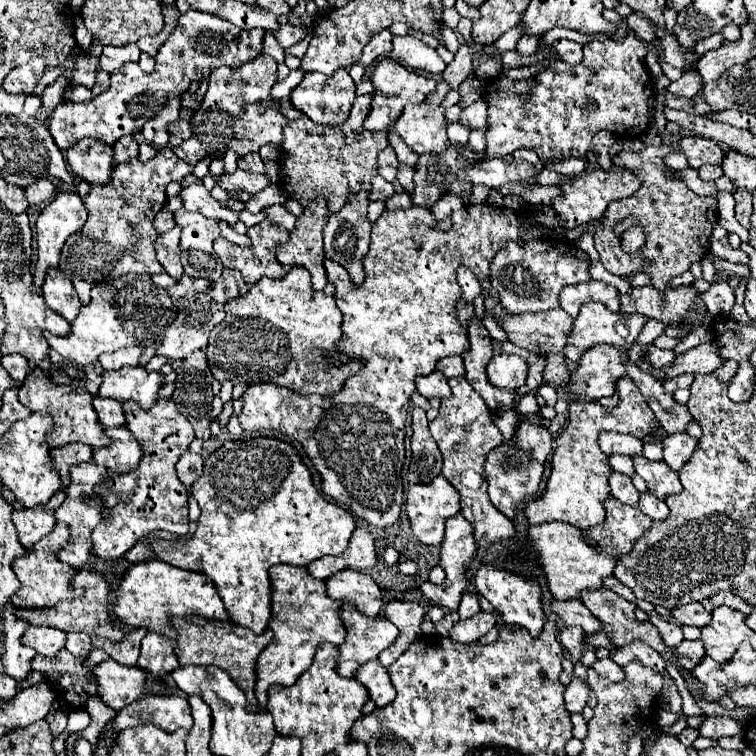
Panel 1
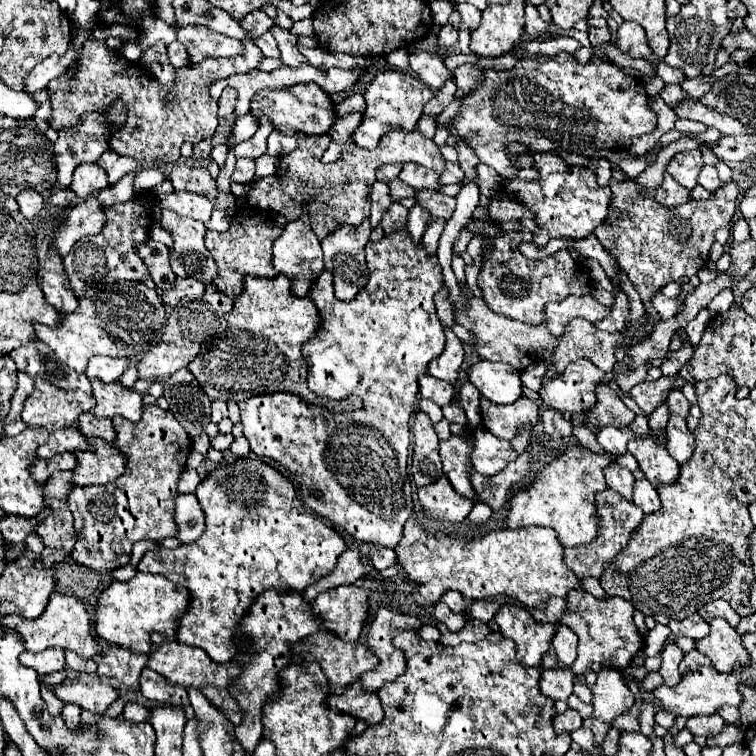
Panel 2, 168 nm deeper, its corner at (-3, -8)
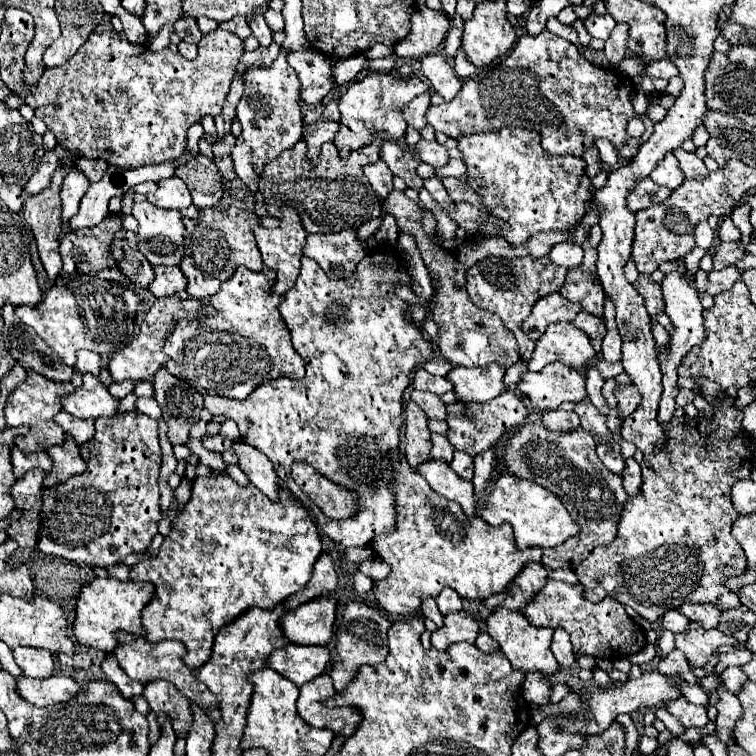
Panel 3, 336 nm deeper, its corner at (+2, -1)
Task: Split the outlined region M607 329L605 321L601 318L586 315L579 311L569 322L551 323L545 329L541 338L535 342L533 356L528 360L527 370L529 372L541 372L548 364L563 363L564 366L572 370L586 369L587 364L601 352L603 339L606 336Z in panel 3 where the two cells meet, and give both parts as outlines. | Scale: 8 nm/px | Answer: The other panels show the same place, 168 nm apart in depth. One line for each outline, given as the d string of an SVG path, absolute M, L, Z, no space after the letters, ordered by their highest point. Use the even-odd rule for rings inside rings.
M579 311L579 315L571 320L571 325L579 328L579 330L582 330L589 337L590 344L593 346L596 354L601 352L603 339L607 333L605 321L601 321L601 318L586 315L583 311Z
M569 322L551 323L545 329L541 338L535 342L533 356L528 360L527 370L529 372L541 372L548 364L563 363L572 370L586 369L587 364L596 356L590 339L582 330L571 325Z

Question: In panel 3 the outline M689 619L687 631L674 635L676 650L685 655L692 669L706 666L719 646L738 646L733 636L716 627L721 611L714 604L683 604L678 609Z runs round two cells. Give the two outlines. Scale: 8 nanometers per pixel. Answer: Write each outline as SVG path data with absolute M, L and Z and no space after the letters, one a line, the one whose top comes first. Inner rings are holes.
M683 604L678 611L689 621L700 624L705 629L715 628L721 615L721 611L714 604Z
M689 621L687 631L674 635L676 650L685 655L686 663L692 669L706 666L708 659L719 646L738 646L733 636L723 634L717 627L705 629L700 624Z

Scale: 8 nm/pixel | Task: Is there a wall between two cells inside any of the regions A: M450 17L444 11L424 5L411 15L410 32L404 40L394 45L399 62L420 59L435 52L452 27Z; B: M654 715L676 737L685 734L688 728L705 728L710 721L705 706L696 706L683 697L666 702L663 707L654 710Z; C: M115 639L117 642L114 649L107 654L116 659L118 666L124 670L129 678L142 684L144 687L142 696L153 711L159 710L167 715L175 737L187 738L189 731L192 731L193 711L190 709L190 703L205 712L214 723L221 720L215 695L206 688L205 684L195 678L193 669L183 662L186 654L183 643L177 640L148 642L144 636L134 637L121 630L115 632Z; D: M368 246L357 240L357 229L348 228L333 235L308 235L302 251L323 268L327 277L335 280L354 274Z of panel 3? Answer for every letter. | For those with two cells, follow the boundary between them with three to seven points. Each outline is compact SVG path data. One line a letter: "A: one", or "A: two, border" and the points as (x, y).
A: one
B: two, border (663, 707), (682, 723), (685, 729)
C: two, border (143, 686), (154, 681), (168, 682), (189, 703)
D: one

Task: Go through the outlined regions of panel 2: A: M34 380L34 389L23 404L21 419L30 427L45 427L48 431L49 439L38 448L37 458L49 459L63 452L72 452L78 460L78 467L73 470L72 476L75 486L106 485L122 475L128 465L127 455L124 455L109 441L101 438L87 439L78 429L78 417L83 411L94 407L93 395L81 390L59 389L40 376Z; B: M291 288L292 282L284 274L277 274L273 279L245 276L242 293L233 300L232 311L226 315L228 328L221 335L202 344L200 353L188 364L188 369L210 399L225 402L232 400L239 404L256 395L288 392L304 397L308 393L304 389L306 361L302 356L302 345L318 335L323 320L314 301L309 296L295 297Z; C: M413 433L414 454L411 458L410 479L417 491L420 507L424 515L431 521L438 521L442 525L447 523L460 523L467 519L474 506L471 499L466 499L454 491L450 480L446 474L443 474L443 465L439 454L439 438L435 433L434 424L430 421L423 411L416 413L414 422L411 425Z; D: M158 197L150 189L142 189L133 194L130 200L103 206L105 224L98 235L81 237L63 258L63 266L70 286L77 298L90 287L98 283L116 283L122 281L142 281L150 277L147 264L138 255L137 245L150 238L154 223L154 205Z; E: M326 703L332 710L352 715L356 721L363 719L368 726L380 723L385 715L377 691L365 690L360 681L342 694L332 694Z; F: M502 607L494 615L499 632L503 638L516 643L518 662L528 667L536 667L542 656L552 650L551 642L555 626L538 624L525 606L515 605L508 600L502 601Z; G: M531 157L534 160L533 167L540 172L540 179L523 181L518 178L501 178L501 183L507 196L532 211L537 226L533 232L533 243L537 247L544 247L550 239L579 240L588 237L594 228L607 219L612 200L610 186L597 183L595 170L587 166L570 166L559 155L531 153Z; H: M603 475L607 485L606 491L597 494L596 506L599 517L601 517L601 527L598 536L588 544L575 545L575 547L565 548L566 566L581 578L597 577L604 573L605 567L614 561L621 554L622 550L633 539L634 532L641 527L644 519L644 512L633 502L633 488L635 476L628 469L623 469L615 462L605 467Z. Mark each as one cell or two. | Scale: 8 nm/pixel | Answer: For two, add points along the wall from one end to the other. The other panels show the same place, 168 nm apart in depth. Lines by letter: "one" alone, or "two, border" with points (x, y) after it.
A: two, border (89, 439), (88, 442), (92, 447), (89, 450), (80, 449), (73, 454)
B: one
C: two, border (442, 473), (434, 482), (415, 487)
D: one
E: one
F: one
G: one
H: two, border (607, 488), (615, 490), (632, 502)

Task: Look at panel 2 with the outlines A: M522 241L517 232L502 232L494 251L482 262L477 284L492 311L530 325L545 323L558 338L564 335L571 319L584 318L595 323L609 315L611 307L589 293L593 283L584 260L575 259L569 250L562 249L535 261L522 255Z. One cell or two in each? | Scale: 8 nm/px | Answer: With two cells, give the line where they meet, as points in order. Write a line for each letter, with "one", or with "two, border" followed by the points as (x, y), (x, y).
A: two, border (588, 292), (584, 294), (569, 294), (562, 300), (550, 302), (544, 308), (545, 322)

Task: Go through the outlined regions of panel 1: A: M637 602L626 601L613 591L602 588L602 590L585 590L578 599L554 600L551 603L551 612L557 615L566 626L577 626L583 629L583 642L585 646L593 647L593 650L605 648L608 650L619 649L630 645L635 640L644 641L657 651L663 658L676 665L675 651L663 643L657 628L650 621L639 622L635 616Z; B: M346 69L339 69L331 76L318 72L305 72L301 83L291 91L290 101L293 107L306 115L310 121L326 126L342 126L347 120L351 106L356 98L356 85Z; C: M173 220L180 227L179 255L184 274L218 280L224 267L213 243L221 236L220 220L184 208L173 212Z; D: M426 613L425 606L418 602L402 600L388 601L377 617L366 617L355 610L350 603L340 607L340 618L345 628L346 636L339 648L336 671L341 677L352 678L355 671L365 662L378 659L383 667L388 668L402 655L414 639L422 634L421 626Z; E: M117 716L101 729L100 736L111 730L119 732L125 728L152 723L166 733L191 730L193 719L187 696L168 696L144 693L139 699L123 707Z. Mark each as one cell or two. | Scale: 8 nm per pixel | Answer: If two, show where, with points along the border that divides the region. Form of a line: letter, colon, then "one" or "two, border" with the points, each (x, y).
A: two, border (580, 600), (599, 622), (598, 630), (590, 634), (584, 633)
B: one
C: one
D: two, border (381, 612), (398, 630), (398, 635), (378, 658)
E: one

